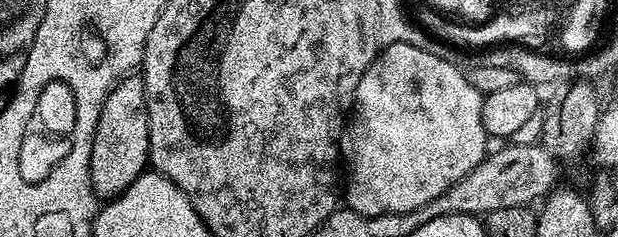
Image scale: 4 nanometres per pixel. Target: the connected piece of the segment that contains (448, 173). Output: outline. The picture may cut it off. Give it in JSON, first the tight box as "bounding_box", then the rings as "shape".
{"bounding_box":[340,44,488,216],"shape":[[[386,44],[379,51],[378,55],[364,70],[360,78],[360,86],[354,95],[354,106],[347,119],[346,127],[342,129],[342,139],[340,141],[340,156],[344,161],[344,168],[350,173],[344,176],[344,204],[354,212],[359,212],[365,216],[379,216],[380,214],[400,214],[408,210],[416,210],[416,206],[424,206],[424,202],[432,202],[436,194],[444,194],[452,182],[460,182],[464,174],[468,174],[483,158],[488,155],[488,137],[484,130],[482,121],[482,98],[481,92],[468,82],[466,72],[461,68],[452,66],[452,62],[444,62],[444,58],[436,58],[436,54],[430,52],[429,47],[417,48],[411,44]]]}

